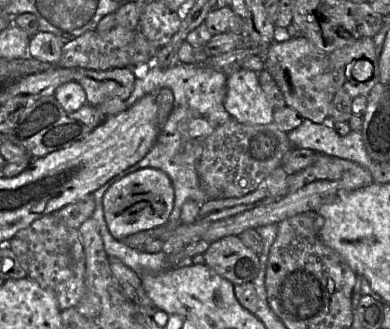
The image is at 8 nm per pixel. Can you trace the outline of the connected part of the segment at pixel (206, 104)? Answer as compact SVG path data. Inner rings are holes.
M181 62L166 69L152 64L148 69L134 68L133 72L136 74L136 78L134 89L126 100L127 109L143 96L157 93L161 88L172 90L173 108L151 150L138 163L114 178L121 178L143 168L159 169L166 173L174 189L174 204L168 224L182 224L180 221L181 207L187 200L196 201L200 205L209 200L200 186L197 165L203 153L205 139L231 118L224 107L227 76L208 65Z

